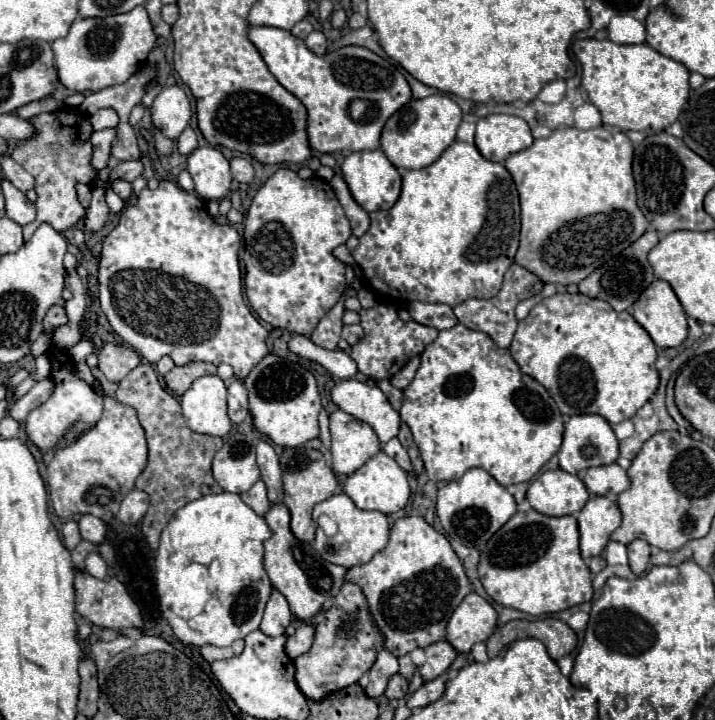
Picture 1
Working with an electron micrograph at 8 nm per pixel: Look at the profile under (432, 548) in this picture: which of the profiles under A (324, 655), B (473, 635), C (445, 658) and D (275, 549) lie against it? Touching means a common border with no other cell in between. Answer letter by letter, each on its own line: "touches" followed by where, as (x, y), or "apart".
A: touches (369, 610)
B: touches (454, 610)
C: touches (435, 642)
D: touches (345, 575)

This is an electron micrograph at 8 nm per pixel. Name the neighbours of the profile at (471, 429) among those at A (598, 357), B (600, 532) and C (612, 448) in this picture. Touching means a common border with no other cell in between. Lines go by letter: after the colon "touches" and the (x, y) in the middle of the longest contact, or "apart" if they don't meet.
A: touches (538, 382)
B: apart
C: touches (562, 436)

